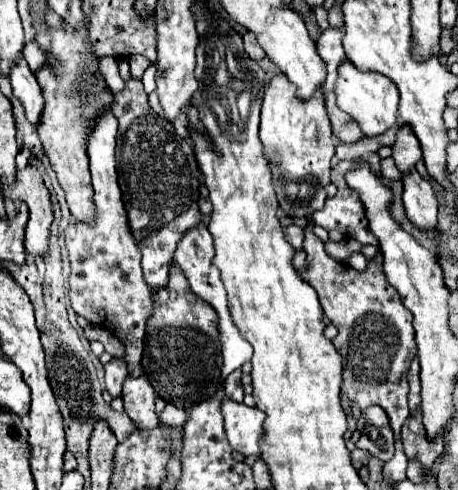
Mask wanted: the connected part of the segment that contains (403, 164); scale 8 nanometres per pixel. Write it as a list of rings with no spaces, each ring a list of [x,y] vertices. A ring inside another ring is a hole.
[[[400,127],[398,135],[396,135],[396,143],[392,145],[392,157],[398,165],[398,169],[404,173],[408,173],[420,159],[422,159],[422,151],[420,151],[420,141],[416,139],[416,135],[412,135],[410,127]]]

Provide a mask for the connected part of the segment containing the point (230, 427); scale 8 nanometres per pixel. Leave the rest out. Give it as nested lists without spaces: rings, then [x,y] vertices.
[[[226,399],[222,403],[224,431],[230,447],[242,455],[260,455],[258,439],[262,437],[264,413],[258,407],[248,407]]]

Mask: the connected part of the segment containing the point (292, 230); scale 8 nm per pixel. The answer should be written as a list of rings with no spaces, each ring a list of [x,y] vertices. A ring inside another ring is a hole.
[[[288,225],[284,229],[284,237],[286,241],[294,247],[294,249],[302,249],[302,241],[304,241],[304,231],[298,225]]]

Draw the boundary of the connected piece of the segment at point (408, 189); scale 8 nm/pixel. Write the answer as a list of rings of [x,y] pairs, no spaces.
[[[412,169],[408,175],[402,177],[404,181],[404,209],[408,219],[418,227],[418,229],[434,229],[436,227],[436,215],[438,215],[438,201],[432,189],[432,183],[416,169]]]

